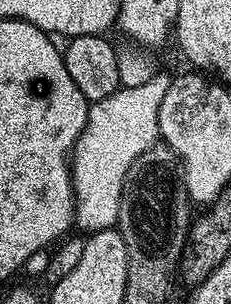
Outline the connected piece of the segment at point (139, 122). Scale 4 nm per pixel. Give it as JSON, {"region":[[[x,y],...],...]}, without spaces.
{"region":[[[155,73],[138,88],[122,86],[120,91],[89,104],[87,121],[71,152],[73,181],[73,218],[76,230],[92,233],[116,228],[119,201],[127,169],[147,148],[159,139],[159,105],[167,93],[170,76]]]}

